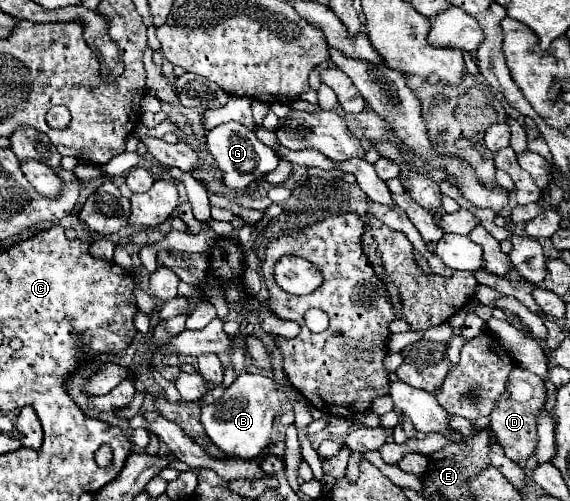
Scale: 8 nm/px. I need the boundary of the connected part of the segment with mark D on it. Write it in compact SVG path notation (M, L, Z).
M515 367L509 375L507 389L495 403L495 409L491 411L491 429L497 435L497 439L503 443L505 455L513 461L525 461L535 453L537 447L537 413L545 407L545 383L539 375L533 375L531 371L523 367Z

